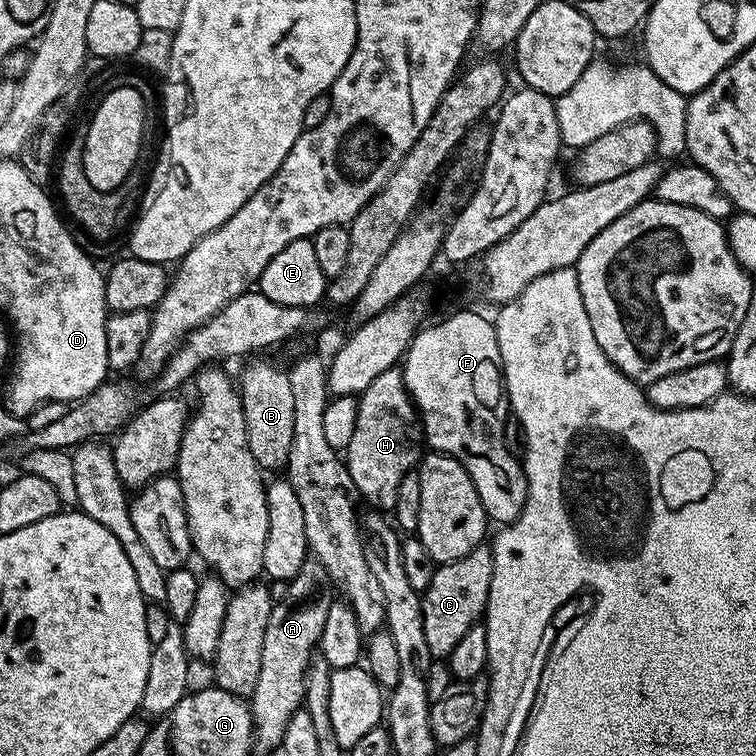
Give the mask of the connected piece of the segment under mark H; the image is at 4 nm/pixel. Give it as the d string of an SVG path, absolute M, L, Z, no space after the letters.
M395 367L386 370L386 374L378 374L378 378L374 378L374 382L370 382L370 386L366 386L366 390L360 393L355 404L356 421L353 422L352 433L348 436L348 456L346 452L348 473L363 503L365 500L368 506L376 510L395 509L398 485L408 472L413 471L419 465L422 459L420 447L423 449L426 444L420 414L415 404L412 403L412 396L408 393L403 371Z

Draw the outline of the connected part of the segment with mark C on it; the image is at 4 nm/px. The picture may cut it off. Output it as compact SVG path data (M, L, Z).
M481 542L470 554L437 567L434 578L430 578L430 586L420 598L422 631L426 634L426 646L430 646L430 654L433 658L448 657L454 650L454 646L458 646L458 642L462 642L466 630L470 630L475 624L481 623L484 611L488 609L490 578L494 578L494 558L492 557L491 547L484 542Z

